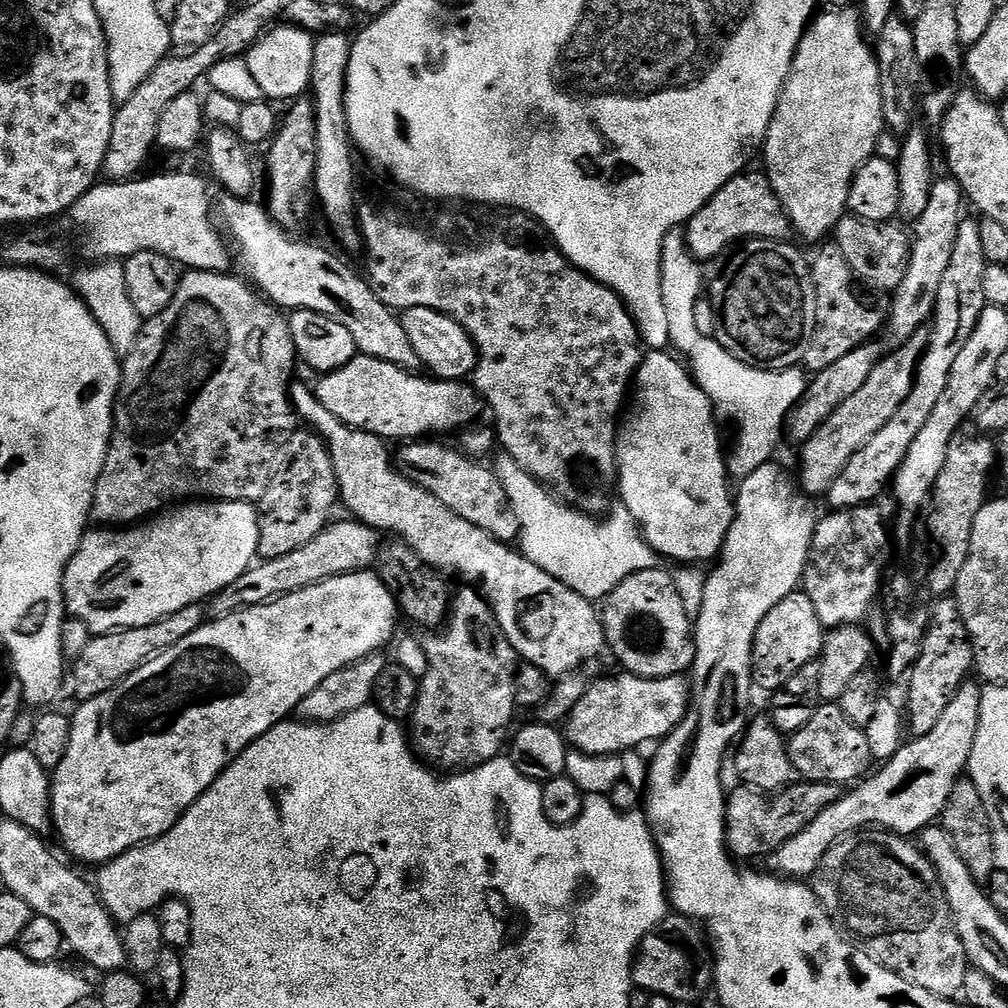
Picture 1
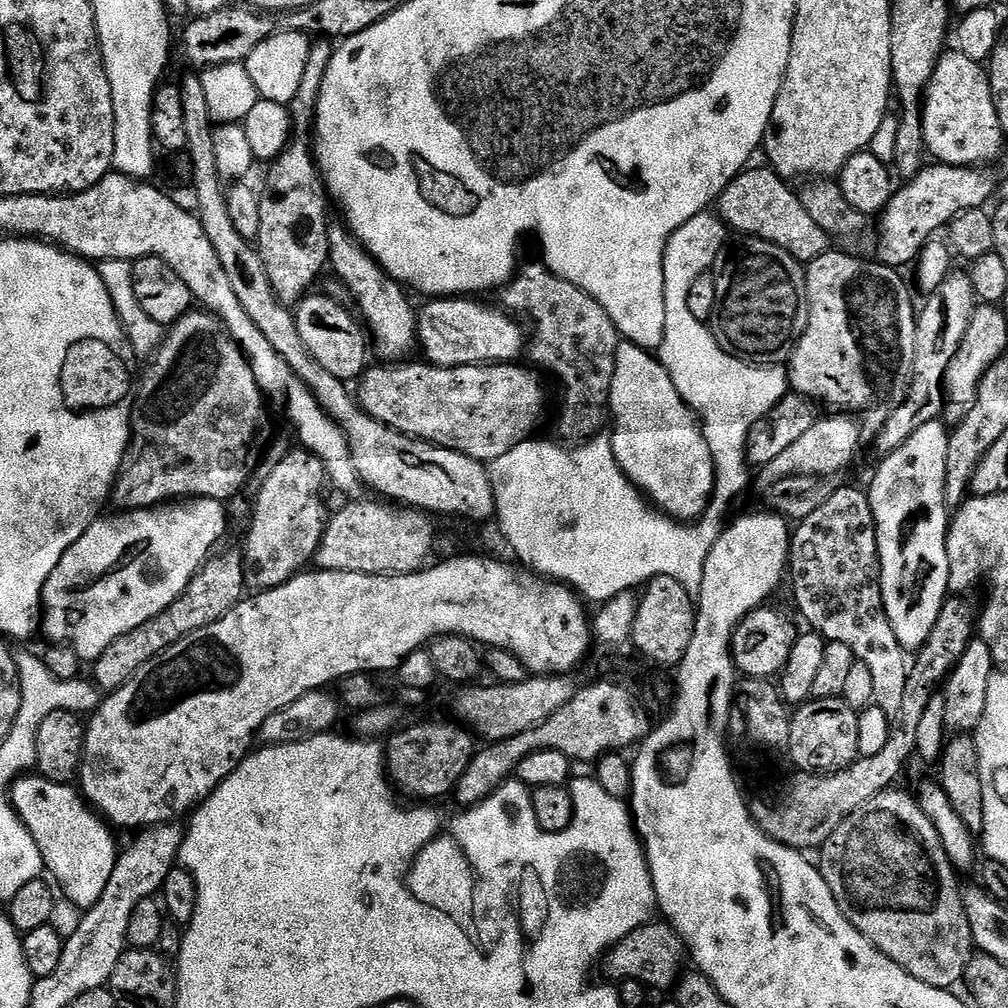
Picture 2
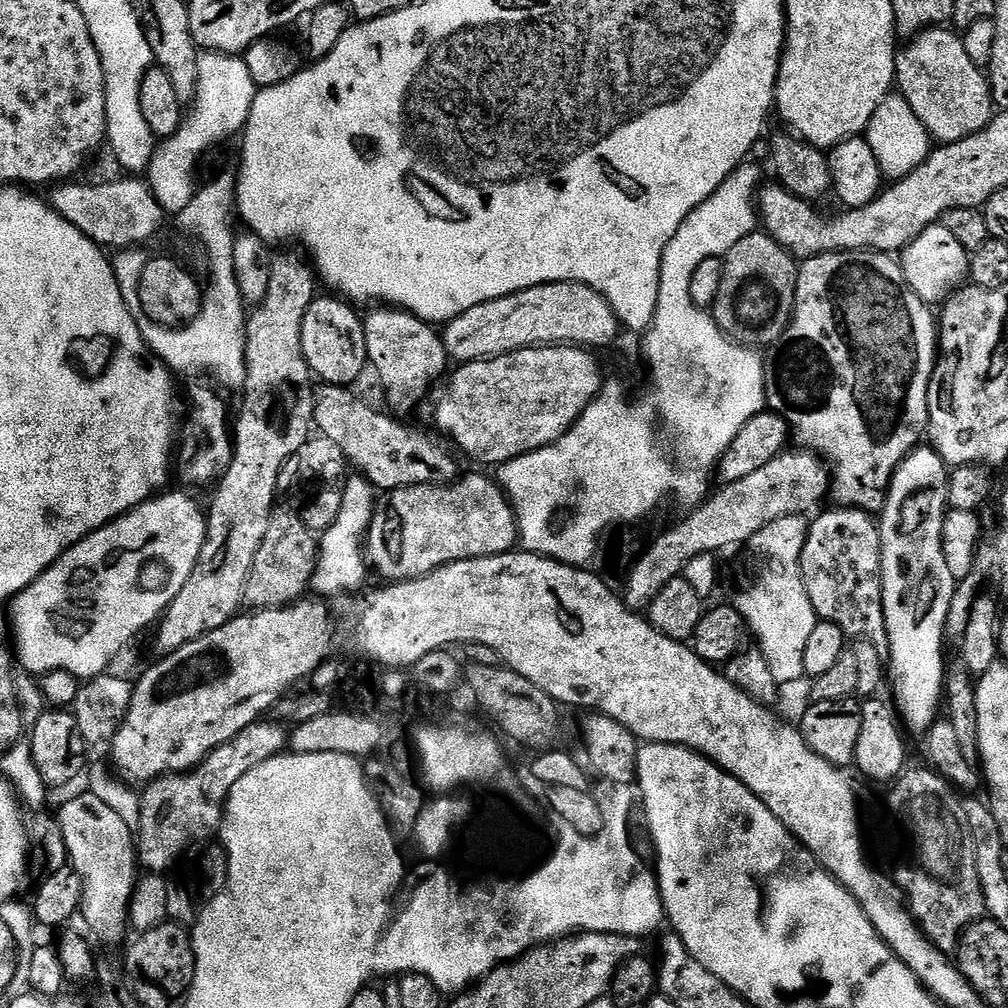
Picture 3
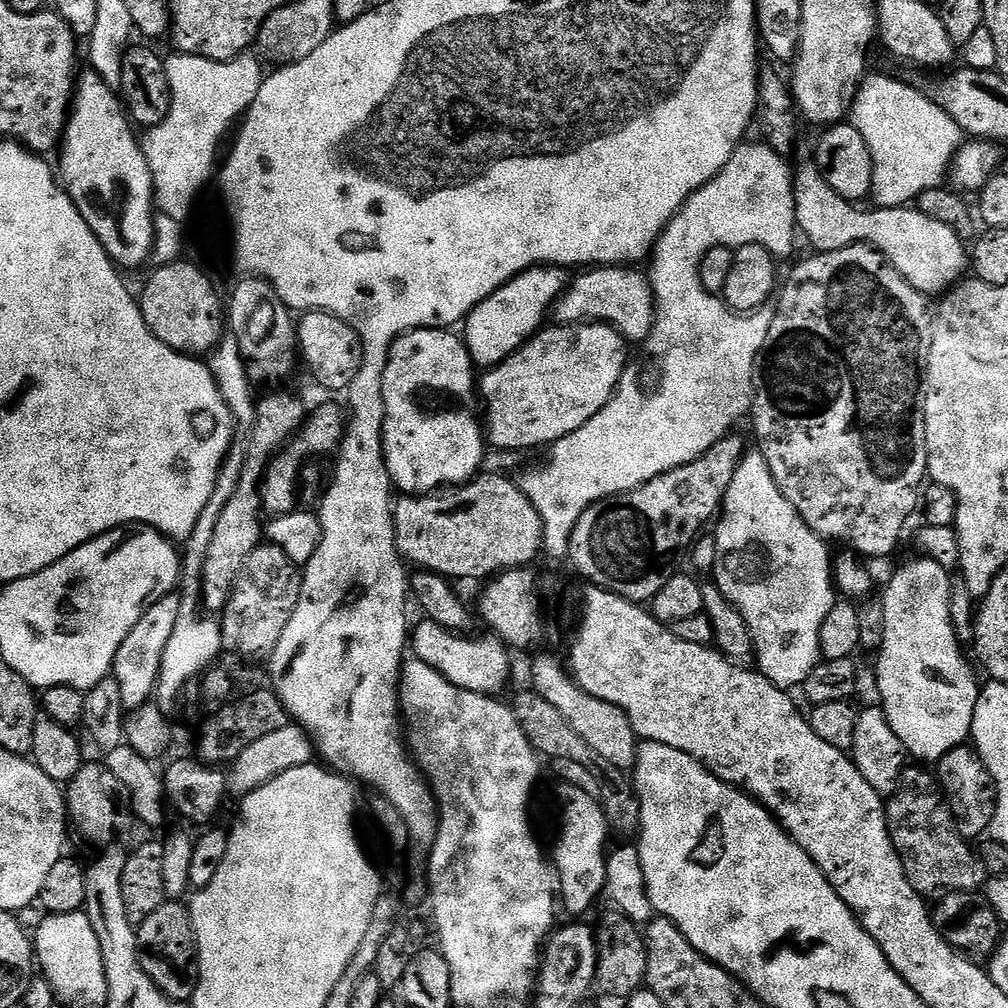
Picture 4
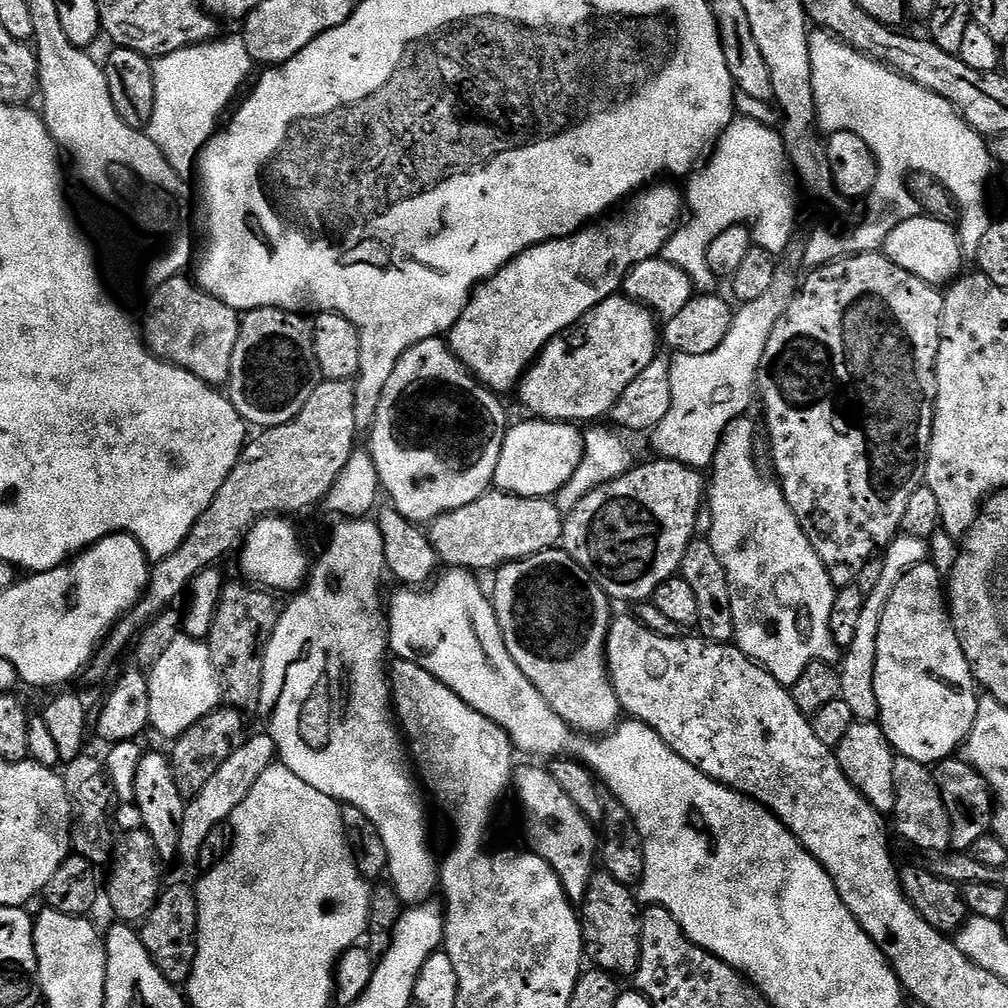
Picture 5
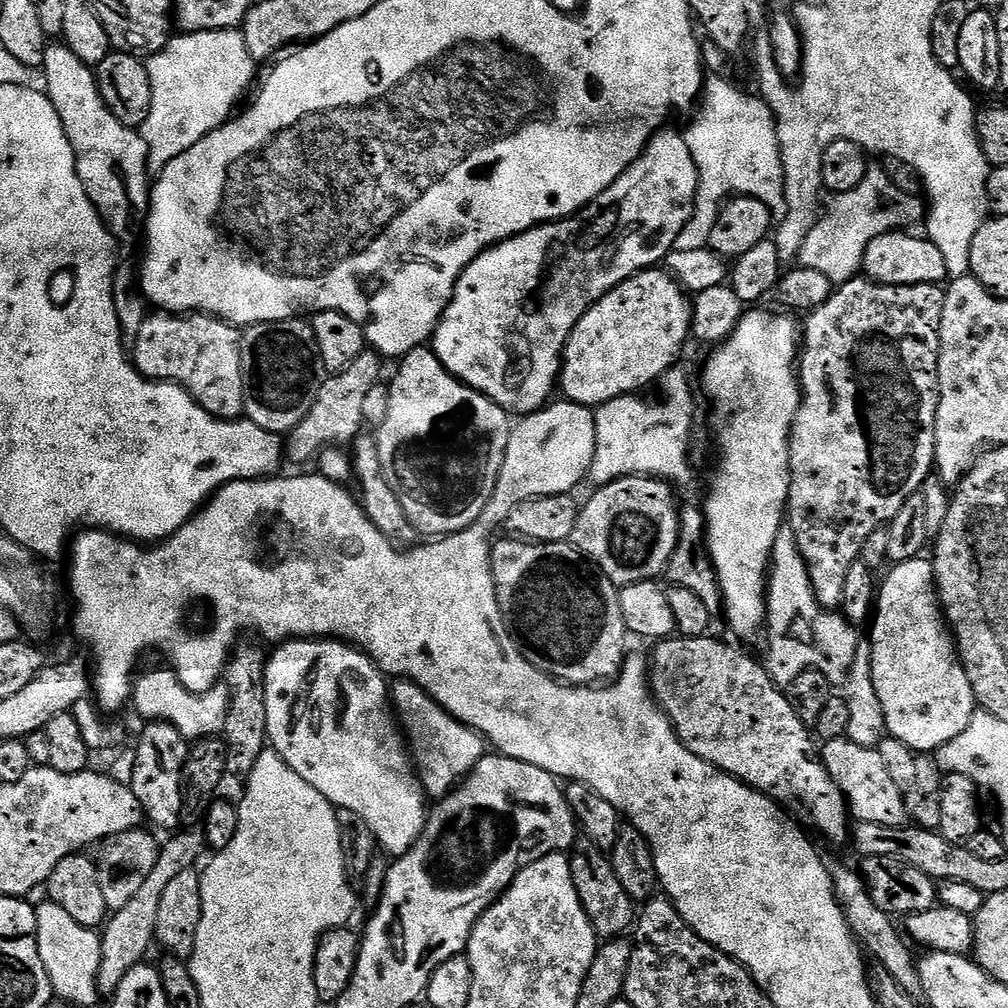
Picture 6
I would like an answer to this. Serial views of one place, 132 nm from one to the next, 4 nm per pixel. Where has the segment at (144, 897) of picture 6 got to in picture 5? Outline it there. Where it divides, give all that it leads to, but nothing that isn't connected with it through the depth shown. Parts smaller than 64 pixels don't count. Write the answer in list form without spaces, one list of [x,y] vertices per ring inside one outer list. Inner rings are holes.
[[[267,734],[249,735],[244,744],[238,746],[234,754],[230,754],[230,758],[226,758],[225,764],[213,774],[210,782],[206,782],[206,786],[202,786],[202,790],[198,790],[198,794],[191,797],[184,805],[182,838],[178,853],[181,861],[183,859],[199,861],[202,845],[206,843],[210,830],[214,830],[214,826],[231,821],[234,810],[242,806],[242,798],[246,798],[250,790],[254,790],[254,782],[258,782],[258,778],[266,774],[266,770],[276,759],[276,747]]]

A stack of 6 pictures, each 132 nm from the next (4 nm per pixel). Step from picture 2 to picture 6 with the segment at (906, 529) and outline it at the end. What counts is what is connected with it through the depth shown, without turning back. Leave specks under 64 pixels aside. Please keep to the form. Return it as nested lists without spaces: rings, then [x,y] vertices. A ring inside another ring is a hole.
[[[917,558],[892,564],[887,572],[888,577],[878,588],[874,619],[870,624],[874,688],[882,702],[887,735],[912,748],[915,753],[932,754],[966,730],[978,708],[976,695],[970,686],[970,678],[966,678],[966,670],[960,664],[956,641],[940,607],[931,559]]]

